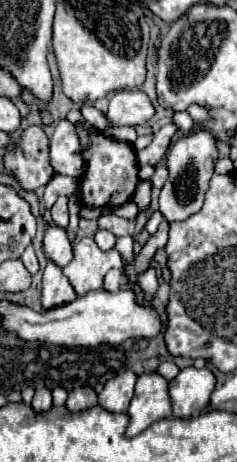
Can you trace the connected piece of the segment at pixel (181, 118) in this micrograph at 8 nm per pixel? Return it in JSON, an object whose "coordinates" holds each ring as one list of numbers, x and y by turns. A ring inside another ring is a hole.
{"coordinates":[[177,111,177,113,173,115,173,123,175,123,183,133,189,133,189,131,193,129,193,119,189,117,187,111]]}

